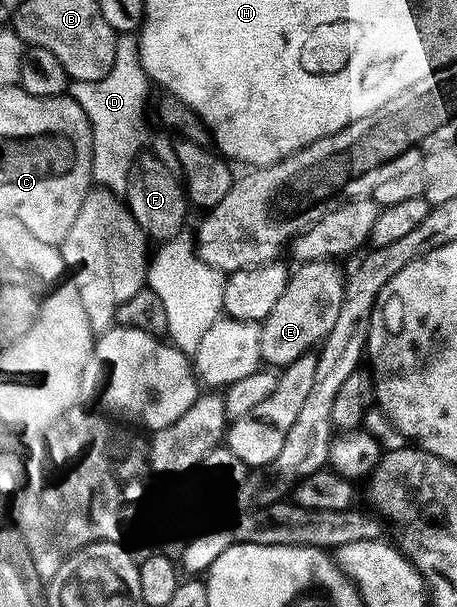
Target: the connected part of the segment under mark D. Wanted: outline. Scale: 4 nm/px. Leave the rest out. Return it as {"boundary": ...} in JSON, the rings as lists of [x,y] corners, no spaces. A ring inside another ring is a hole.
{"boundary":[[[132,33],[118,35],[116,62],[107,75],[101,79],[70,83],[69,95],[82,106],[92,126],[93,181],[114,194],[128,191],[129,175],[141,152],[141,118],[149,88],[151,81],[139,58],[137,36]]]}

